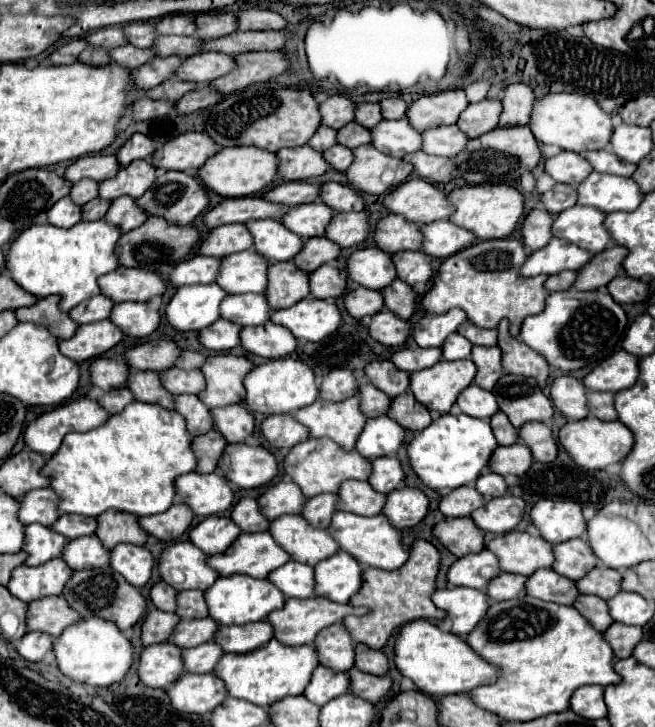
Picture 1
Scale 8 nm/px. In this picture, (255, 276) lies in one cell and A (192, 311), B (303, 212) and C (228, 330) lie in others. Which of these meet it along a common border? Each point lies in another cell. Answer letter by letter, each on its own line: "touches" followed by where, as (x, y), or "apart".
A: touches (222, 288)
B: apart
C: apart

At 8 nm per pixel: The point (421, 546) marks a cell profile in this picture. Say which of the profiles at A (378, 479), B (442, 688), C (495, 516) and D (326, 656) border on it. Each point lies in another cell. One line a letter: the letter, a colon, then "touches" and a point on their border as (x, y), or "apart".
A: apart
B: touches (418, 619)
C: apart
D: touches (349, 631)

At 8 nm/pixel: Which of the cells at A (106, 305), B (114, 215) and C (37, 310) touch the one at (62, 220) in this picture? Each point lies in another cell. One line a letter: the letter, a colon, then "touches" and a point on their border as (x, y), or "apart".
A: apart
B: apart
C: apart

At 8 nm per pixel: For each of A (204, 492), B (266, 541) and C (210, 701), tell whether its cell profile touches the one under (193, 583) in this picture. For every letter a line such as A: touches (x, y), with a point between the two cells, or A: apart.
A: apart
B: touches (213, 567)
C: apart

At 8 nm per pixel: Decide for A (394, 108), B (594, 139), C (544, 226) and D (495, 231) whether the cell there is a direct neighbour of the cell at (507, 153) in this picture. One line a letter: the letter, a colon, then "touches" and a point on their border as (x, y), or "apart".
A: apart
B: touches (533, 133)
C: apart
D: touches (491, 183)

